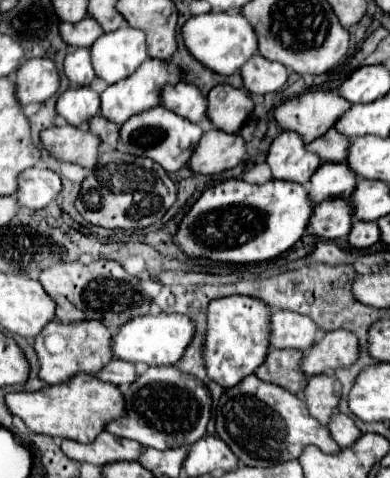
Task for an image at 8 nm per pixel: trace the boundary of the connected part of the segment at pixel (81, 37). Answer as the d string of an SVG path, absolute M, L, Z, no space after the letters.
M86 17L86 19L82 19L80 23L74 23L74 25L62 23L60 35L72 47L90 47L102 35L102 27L98 27L98 23L94 23L94 19Z

